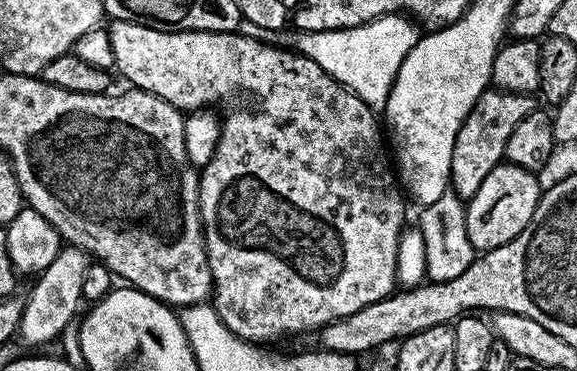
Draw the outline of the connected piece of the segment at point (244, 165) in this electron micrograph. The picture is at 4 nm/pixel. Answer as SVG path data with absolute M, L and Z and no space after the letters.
M111 20L108 25L110 34L110 42L112 43L112 51L114 52L114 69L117 72L122 72L124 76L130 80L129 84L136 89L142 89L146 93L156 95L160 99L164 99L170 105L176 106L179 111L202 111L207 107L218 107L214 105L222 104L226 108L226 117L221 118L220 132L218 135L218 146L214 152L214 157L204 166L200 173L198 190L200 191L200 215L202 216L202 234L206 240L206 258L210 264L212 271L212 279L214 280L214 288L212 290L212 304L214 310L220 315L220 319L230 328L238 337L242 337L245 341L255 343L270 343L266 341L274 341L277 337L282 337L285 333L310 333L313 334L319 329L323 329L328 323L339 321L342 317L352 315L356 311L360 311L360 307L368 307L372 303L376 303L380 299L389 297L395 292L398 281L398 248L402 245L402 228L406 225L406 205L408 206L407 198L404 196L403 190L400 188L399 178L396 176L395 166L392 164L391 154L388 152L388 145L382 142L382 133L384 137L384 129L380 124L380 117L375 110L371 109L368 103L364 103L364 99L360 99L351 89L347 89L345 85L328 75L328 71L324 71L324 67L320 67L314 62L311 57L303 55L301 52L285 53L282 49L273 49L270 45L265 45L262 41L257 41L254 37L245 37L242 31L233 33L209 33L208 31L171 31L168 29L153 29L147 25L141 25L135 21L115 21Z

